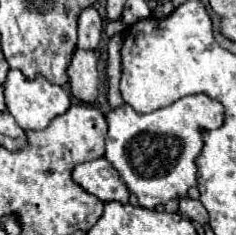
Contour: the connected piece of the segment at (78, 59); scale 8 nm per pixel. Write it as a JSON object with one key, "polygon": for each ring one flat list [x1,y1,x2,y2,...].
{"polygon":[[76,49,72,63,68,67,70,77,70,93,82,103,94,103,98,97,98,69,96,69,96,55,94,51]]}

